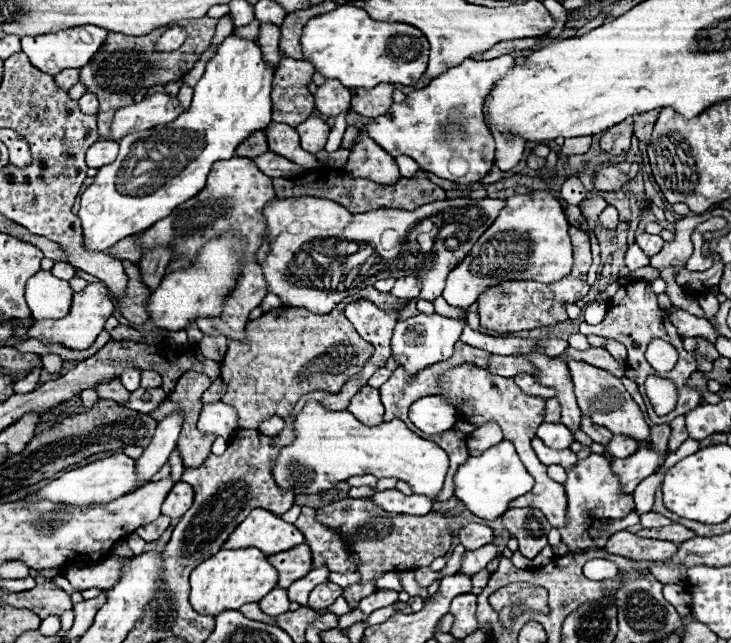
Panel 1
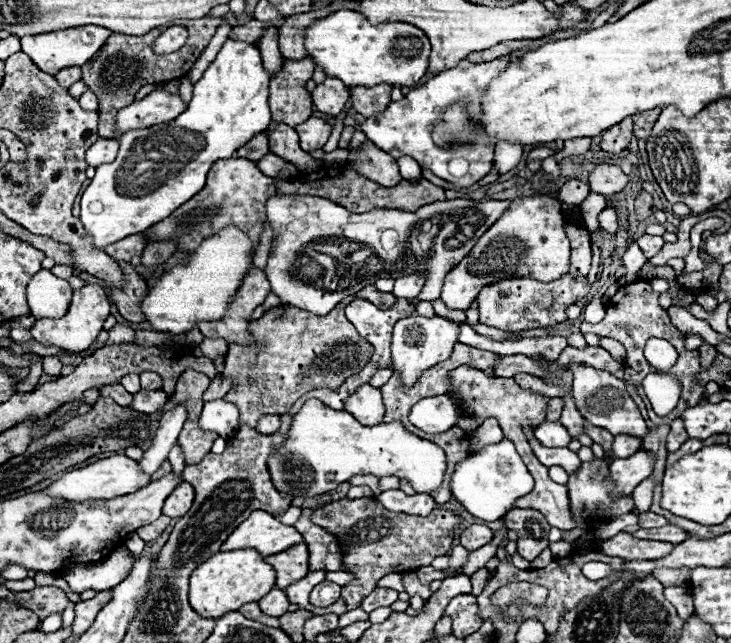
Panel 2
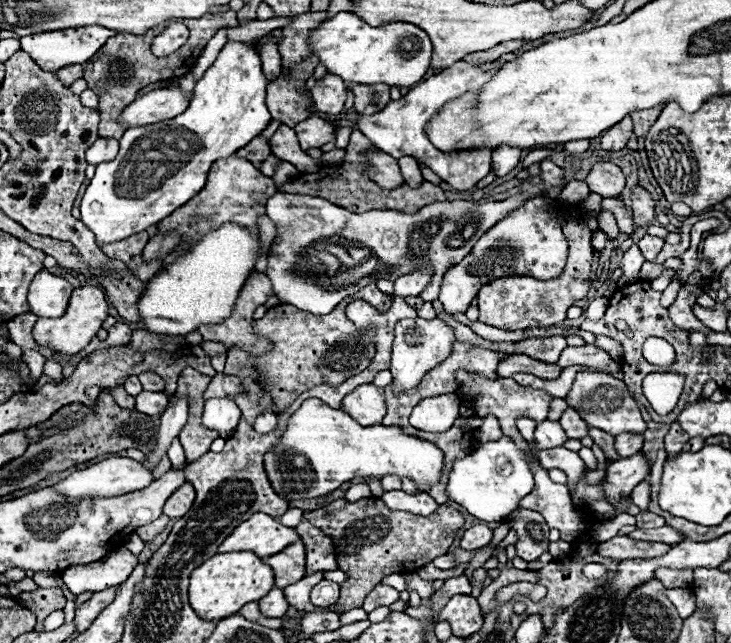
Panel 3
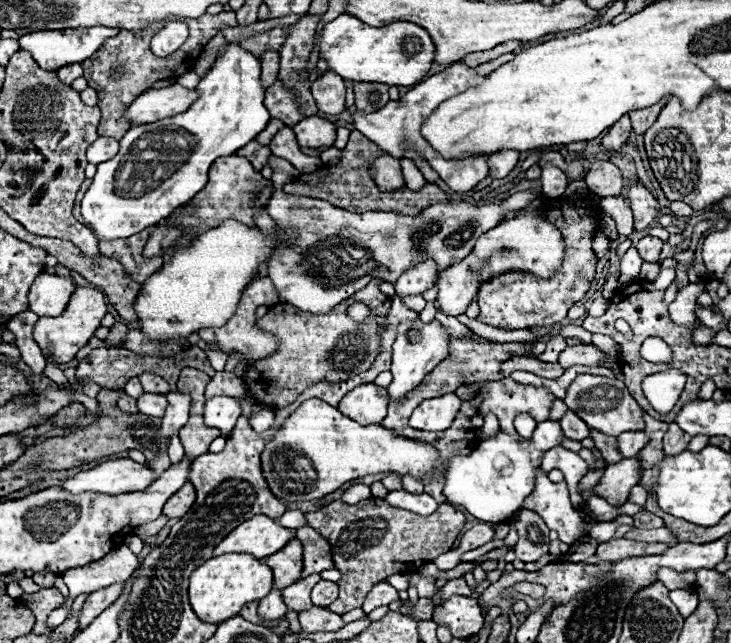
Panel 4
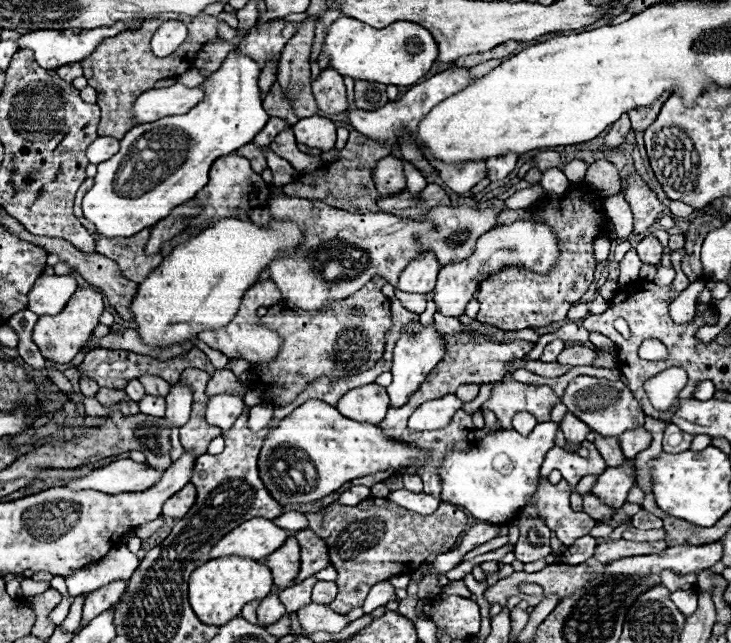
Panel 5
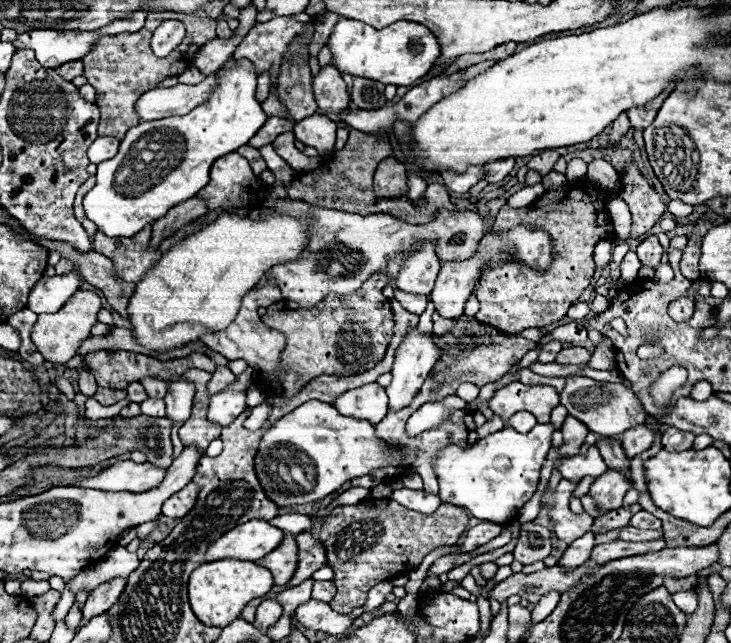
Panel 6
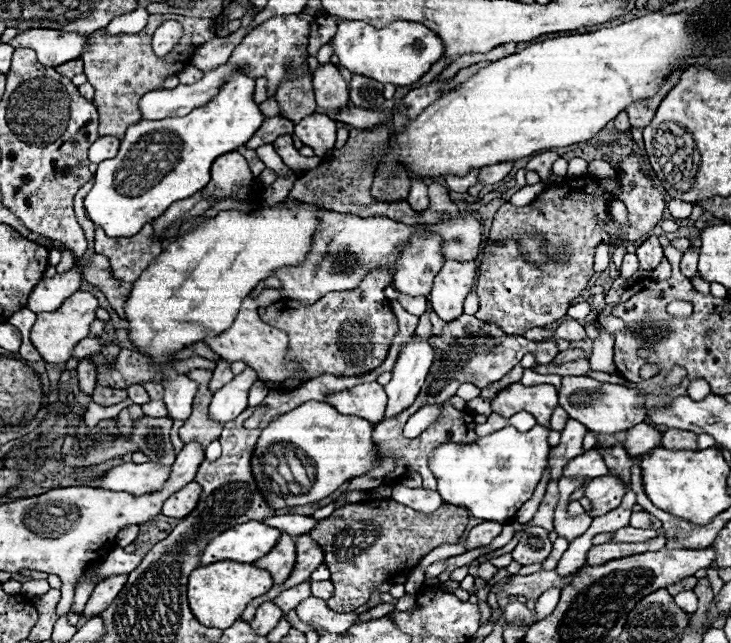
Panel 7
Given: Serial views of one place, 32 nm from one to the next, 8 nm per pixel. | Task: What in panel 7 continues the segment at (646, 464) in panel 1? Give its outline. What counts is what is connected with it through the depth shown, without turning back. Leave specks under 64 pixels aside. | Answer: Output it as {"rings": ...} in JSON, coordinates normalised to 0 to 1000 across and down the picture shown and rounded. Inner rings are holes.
{"rings":[[[829,737],[829,740],[813,743],[804,753],[802,768],[799,768],[802,774],[810,778],[807,802],[824,802],[824,799],[845,790],[856,762],[859,762],[859,753],[854,753],[843,737]]]}

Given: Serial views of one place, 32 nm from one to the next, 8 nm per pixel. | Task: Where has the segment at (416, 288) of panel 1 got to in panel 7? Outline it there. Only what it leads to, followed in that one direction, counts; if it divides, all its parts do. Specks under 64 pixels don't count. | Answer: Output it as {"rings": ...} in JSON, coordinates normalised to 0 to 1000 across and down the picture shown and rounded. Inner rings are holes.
{"rings":[[[566,364],[561,379],[550,389],[550,398],[544,401],[544,420],[539,426],[539,448],[550,457],[558,457],[558,460],[585,460],[588,451],[591,451],[591,439],[594,439],[594,429],[602,423],[605,411],[607,411],[607,401],[605,401],[605,392],[602,392],[602,376],[605,370],[602,367],[572,367]]]}

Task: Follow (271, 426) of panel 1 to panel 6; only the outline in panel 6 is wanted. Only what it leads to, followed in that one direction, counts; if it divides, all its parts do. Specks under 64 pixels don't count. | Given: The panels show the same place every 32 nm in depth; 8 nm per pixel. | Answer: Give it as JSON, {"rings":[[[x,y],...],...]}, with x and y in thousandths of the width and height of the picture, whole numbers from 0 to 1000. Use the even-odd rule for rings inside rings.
{"rings":[[[361,625],[361,628],[350,631],[350,635],[345,635],[345,641],[342,641],[339,653],[334,656],[334,663],[337,663],[339,669],[353,669],[353,666],[358,666],[358,663],[364,659],[367,647],[369,647],[369,635],[367,635],[367,628]]]}

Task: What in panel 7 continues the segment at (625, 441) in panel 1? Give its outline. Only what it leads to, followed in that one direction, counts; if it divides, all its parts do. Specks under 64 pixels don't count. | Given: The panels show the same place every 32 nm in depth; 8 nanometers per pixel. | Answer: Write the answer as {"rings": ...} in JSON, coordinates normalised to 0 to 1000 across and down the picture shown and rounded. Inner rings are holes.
{"rings":[[[873,659],[862,669],[856,669],[856,687],[854,687],[854,697],[856,703],[867,712],[867,709],[876,709],[886,700],[892,700],[895,694],[900,694],[906,684],[906,669],[900,669],[897,663],[892,659]]]}

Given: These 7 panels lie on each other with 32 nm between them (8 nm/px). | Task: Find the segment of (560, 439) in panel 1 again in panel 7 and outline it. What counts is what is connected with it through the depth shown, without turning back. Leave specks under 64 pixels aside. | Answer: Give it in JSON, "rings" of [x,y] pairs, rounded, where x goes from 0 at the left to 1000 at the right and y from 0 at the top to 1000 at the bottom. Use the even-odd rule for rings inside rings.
{"rings":[[[736,659],[722,672],[692,663],[676,675],[651,681],[646,691],[605,691],[588,709],[588,728],[599,747],[605,778],[621,787],[637,787],[657,809],[695,812],[725,778],[739,750],[752,703],[750,675],[752,666]]]}

